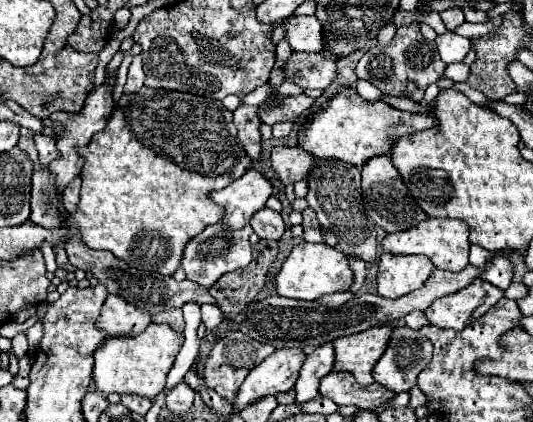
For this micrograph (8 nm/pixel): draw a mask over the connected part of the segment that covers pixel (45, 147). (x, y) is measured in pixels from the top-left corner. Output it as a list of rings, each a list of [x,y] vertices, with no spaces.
[[[37,134],[35,136],[35,146],[39,150],[41,156],[41,166],[47,166],[49,162],[59,158],[59,152],[55,148],[55,138],[53,136],[45,136],[45,134]]]

